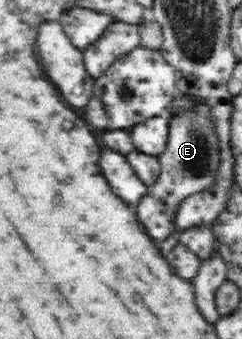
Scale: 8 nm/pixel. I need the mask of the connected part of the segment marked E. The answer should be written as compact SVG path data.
M202 104L200 111L184 117L171 118L169 138L166 149L157 154L160 171L157 181L148 186L148 194L136 205L140 221L144 223L146 231L154 241L164 241L170 235L177 233L176 223L179 202L186 197L205 191L206 187L216 183L214 171L218 167L218 148L216 136L212 132L208 109Z

